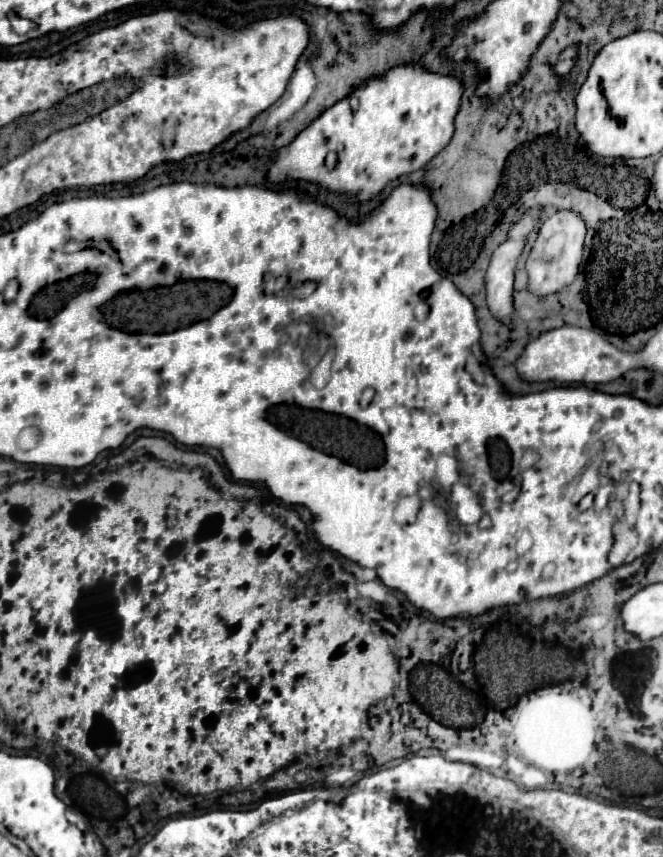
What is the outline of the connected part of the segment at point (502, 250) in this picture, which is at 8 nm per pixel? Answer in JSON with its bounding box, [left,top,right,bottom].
[485,210,539,322]

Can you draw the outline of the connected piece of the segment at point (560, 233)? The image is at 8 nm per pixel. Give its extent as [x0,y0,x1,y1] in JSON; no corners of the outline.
[525,210,587,296]

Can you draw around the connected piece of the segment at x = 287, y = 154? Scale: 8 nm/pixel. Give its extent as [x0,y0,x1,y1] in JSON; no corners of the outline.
[267,64,463,202]

